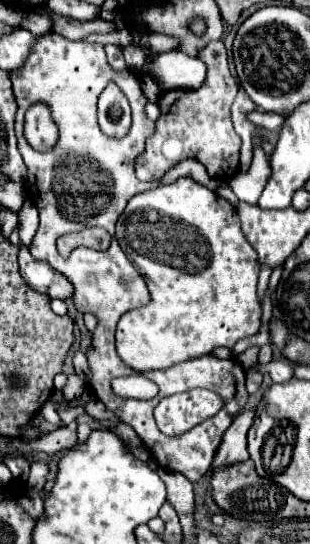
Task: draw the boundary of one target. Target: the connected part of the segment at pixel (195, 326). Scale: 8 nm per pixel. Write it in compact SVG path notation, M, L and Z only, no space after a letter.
M177 179L173 185L135 195L117 221L117 241L129 261L145 277L151 303L133 309L117 325L117 353L135 371L167 369L189 357L201 357L215 347L231 349L239 339L253 337L261 327L261 301L257 295L259 259L257 251L241 233L235 207L217 193L189 181Z

